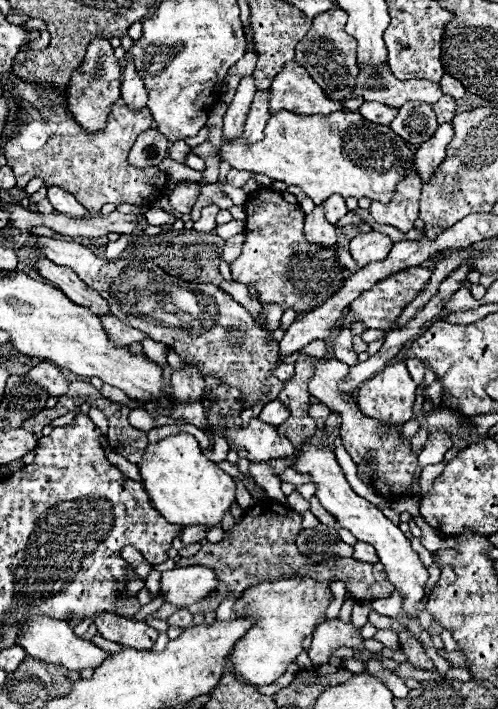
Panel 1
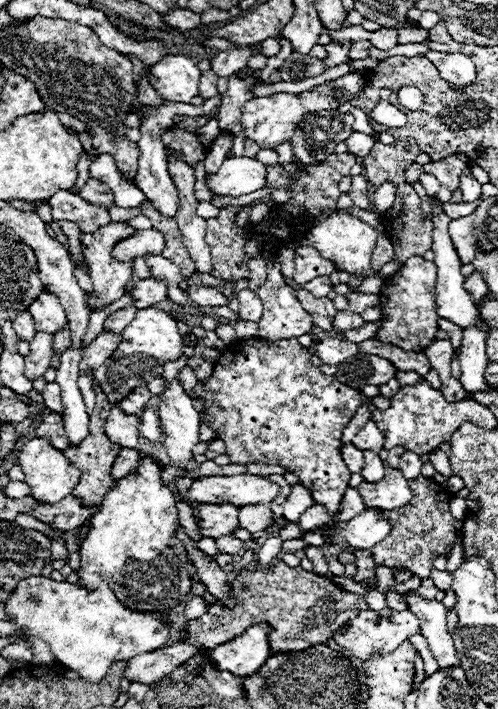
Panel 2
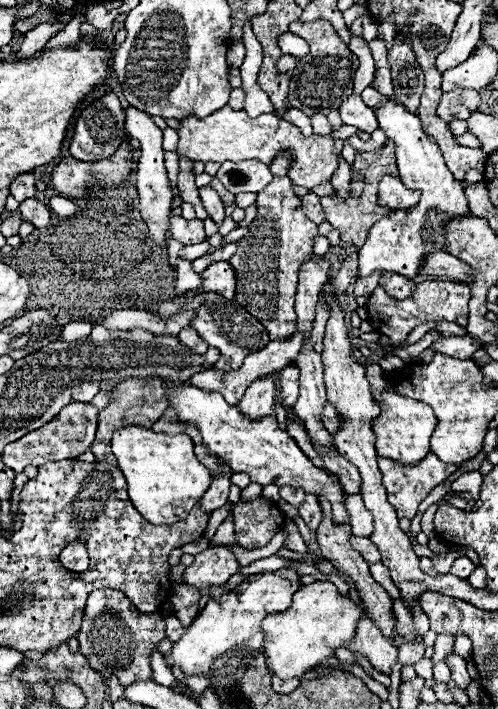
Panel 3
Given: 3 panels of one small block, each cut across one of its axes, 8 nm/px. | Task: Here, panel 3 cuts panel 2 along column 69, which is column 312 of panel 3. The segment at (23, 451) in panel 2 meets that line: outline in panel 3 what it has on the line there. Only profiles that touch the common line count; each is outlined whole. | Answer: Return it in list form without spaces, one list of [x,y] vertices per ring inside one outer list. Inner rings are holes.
[[[172,380],[164,382],[166,382],[168,408],[176,412],[178,422],[192,424],[200,430],[202,444],[208,454],[216,454],[220,460],[228,460],[228,466],[234,472],[250,474],[252,482],[260,486],[268,484],[276,484],[278,488],[292,486],[292,488],[302,488],[306,494],[324,496],[332,504],[332,520],[336,524],[350,522],[350,512],[344,508],[344,500],[348,498],[348,494],[344,492],[338,476],[322,468],[316,468],[312,460],[294,442],[294,438],[290,438],[288,432],[278,428],[278,420],[274,416],[250,420],[244,414],[240,414],[240,406],[228,404],[218,392],[196,388],[194,384],[190,384],[190,380],[184,380],[180,384]]]

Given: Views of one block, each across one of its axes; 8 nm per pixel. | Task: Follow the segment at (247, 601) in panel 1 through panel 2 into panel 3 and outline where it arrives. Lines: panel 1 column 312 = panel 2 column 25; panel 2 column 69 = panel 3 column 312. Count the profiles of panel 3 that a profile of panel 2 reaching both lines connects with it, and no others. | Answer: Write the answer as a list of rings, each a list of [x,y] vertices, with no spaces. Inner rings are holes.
[[[312,582],[304,584],[296,594],[294,602],[286,612],[270,614],[262,622],[266,664],[282,680],[300,678],[304,672],[316,668],[324,658],[332,656],[332,648],[344,646],[356,634],[356,624],[360,620],[362,608],[350,598],[342,598],[332,582]]]

